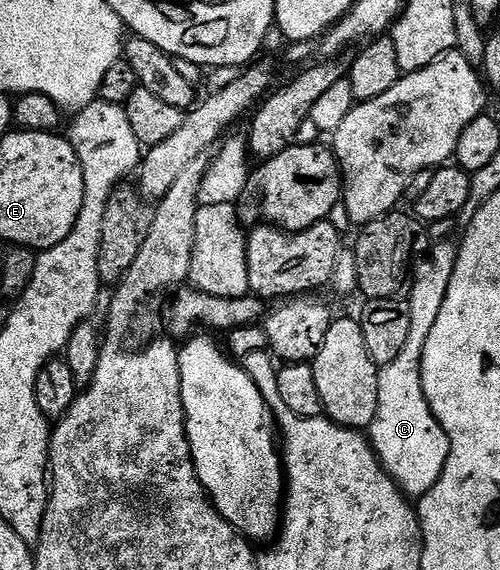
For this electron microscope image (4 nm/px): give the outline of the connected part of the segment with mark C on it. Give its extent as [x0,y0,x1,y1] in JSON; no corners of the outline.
[367,241,457,497]

